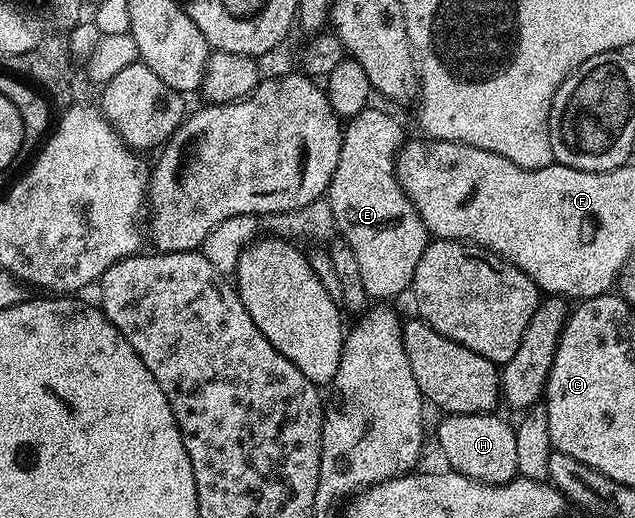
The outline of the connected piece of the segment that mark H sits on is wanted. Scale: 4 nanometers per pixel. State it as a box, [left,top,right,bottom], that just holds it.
[438,413,519,486]

